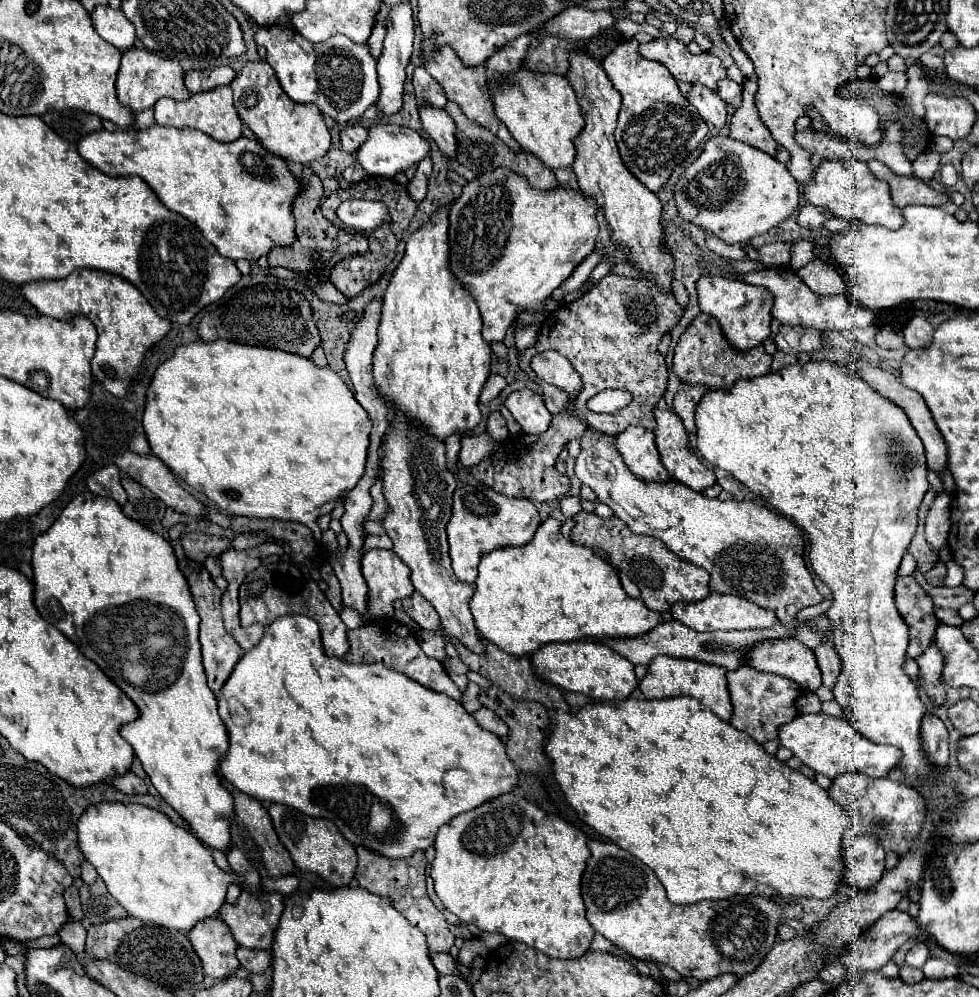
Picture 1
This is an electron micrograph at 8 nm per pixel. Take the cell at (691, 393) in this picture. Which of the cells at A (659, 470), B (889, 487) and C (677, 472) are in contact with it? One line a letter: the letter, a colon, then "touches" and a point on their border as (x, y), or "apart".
A: apart
B: touches (695, 410)
C: touches (682, 421)

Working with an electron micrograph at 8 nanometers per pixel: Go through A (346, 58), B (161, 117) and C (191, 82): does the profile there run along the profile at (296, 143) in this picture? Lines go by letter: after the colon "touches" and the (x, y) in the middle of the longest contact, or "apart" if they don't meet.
A: touches (286, 92)
B: touches (234, 105)
C: touches (233, 78)

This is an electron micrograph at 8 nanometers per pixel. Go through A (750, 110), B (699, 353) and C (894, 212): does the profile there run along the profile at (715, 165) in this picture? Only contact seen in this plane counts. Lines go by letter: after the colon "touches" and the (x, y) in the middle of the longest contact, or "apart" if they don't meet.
A: touches (758, 148)
B: apart
C: touches (801, 193)

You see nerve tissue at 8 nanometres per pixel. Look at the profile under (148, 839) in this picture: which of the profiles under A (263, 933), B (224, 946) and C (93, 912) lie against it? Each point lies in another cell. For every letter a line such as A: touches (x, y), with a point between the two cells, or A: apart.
A: touches (220, 907)
B: touches (201, 920)
C: touches (113, 896)

